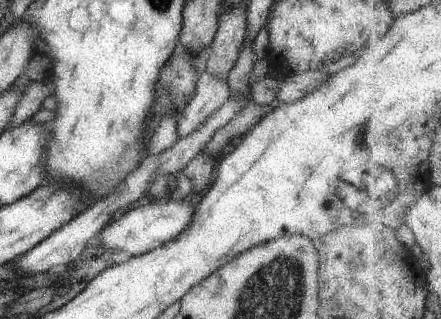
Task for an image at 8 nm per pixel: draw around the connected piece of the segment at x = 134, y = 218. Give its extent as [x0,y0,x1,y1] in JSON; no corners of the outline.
[98,196,196,256]

